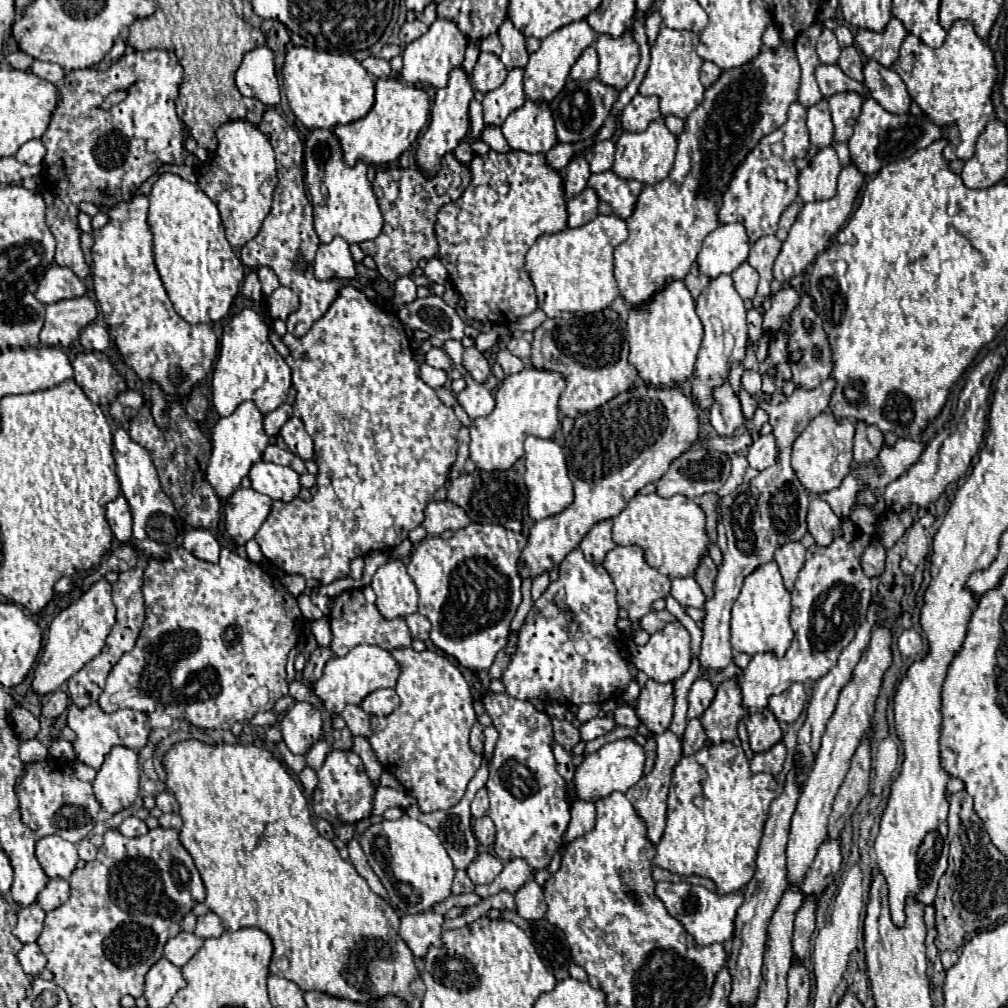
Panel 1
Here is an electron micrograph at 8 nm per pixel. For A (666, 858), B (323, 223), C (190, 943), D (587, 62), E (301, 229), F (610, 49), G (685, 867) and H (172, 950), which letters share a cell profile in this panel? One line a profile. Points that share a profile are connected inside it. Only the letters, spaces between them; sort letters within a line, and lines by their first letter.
A G
B
C H
D
E
F

